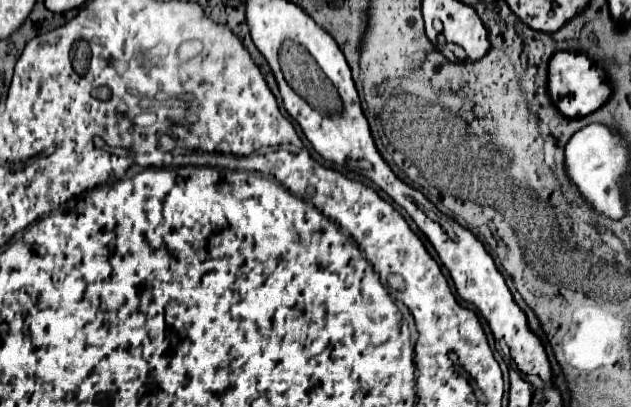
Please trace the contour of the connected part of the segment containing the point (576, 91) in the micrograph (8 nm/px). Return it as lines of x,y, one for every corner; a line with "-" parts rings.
558,51
550,59
548,91
564,117
578,119
594,113
594,109
600,109
610,99
610,81
606,81
606,73
602,73
602,69
598,69
598,65
594,65
584,53

